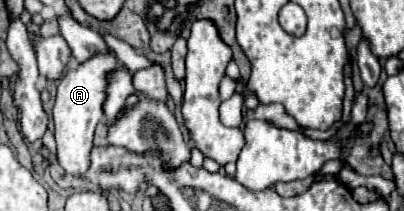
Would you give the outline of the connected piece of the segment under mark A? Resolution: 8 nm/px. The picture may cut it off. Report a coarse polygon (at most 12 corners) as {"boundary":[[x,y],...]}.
{"boundary":[[113,53],[67,71],[53,107],[59,165],[83,179]]}

